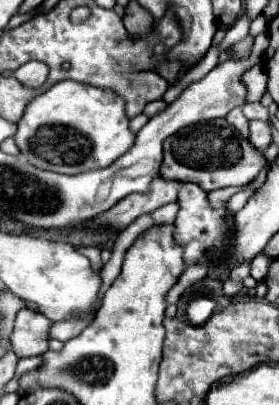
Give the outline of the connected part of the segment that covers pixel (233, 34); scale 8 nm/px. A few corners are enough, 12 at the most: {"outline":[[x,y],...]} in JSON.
{"outline":[[240,17],[218,45],[224,53],[230,45],[248,35],[250,21]]}

